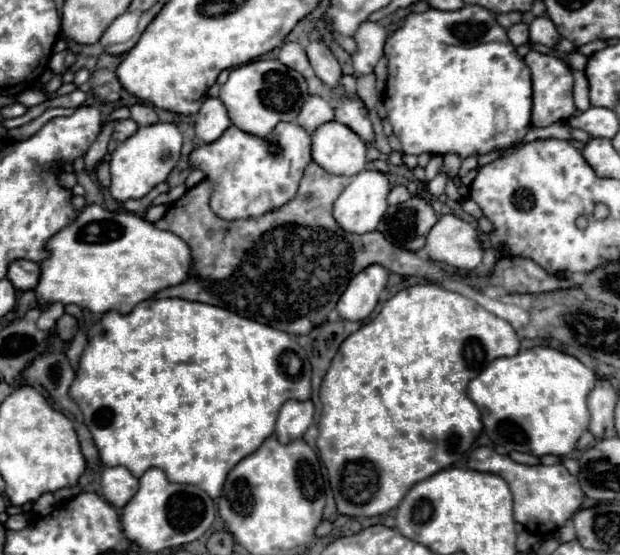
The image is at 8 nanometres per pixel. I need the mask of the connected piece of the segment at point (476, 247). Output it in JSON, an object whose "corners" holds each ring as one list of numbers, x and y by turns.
{"corners":[[455,214,441,216,427,234,423,254,457,270,475,270,481,264,483,248,477,230]]}

